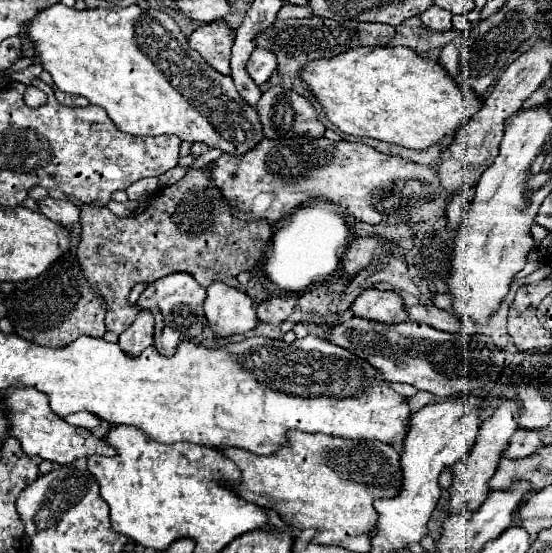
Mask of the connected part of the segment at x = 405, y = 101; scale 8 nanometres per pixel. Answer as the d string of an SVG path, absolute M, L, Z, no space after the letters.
M362 46L346 50L332 58L312 60L300 70L302 82L320 102L326 118L342 132L358 138L376 138L390 144L426 150L438 144L444 136L454 136L468 116L474 116L482 106L482 100L468 96L458 84L440 68L438 62L426 60L404 46Z

